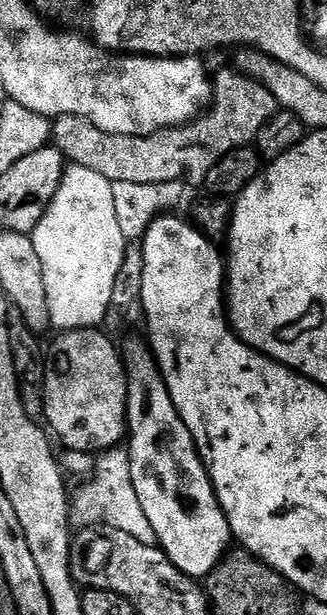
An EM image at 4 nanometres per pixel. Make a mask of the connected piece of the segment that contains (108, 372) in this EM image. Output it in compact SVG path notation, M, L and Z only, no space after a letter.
M99 328L59 334L45 364L44 416L51 432L70 450L103 453L119 446L127 434L127 376L123 356Z

